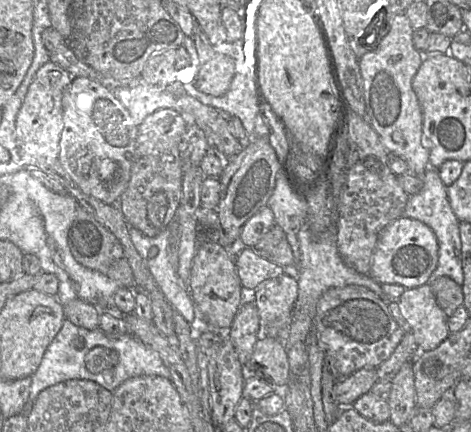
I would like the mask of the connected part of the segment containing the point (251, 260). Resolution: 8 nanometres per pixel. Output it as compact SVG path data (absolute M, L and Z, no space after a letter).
M251 247L242 248L234 256L242 286L256 289L259 284L283 273L281 265L258 255Z

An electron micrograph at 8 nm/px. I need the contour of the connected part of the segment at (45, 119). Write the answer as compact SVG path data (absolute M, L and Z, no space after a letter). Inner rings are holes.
M48 62L37 72L19 110L16 136L19 148L28 154L59 153L59 143L64 127L62 99L74 77L60 66Z

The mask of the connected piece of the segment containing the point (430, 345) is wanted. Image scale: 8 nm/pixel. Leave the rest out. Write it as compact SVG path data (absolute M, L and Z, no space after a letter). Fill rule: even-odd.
M428 283L405 288L397 300L419 346L419 351L437 348L449 335L447 316Z

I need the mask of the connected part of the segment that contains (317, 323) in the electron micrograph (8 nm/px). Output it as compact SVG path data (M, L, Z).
M358 285L327 290L318 300L313 327L325 354L326 367L336 380L363 368L377 368L392 355L405 334L392 317L388 303Z

